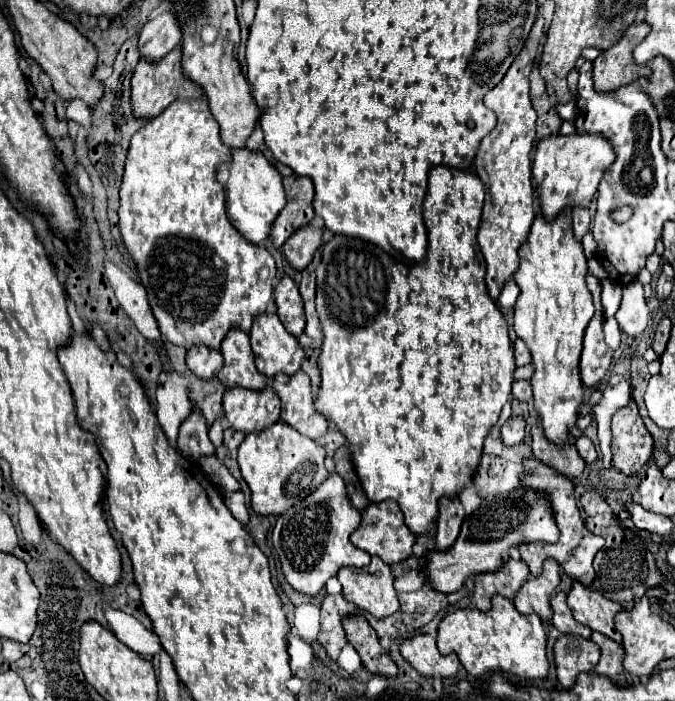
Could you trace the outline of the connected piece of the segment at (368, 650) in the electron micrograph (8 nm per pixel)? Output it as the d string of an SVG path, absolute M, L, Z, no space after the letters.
M347 617L343 621L343 627L345 627L345 633L347 633L349 643L361 655L363 665L371 673L381 675L381 677L389 677L389 679L395 679L397 677L397 665L383 651L375 629L367 623L365 617Z

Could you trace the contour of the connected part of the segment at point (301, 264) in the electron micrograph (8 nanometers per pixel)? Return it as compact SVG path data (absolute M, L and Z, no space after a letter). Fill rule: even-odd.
M307 225L307 227L301 227L301 231L293 233L285 241L283 257L295 271L303 271L307 263L311 263L313 253L317 251L319 245L321 245L321 229Z

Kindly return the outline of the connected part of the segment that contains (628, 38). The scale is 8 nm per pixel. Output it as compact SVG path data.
M633 23L629 31L593 61L593 85L597 93L611 93L623 85L631 85L641 77L649 77L651 69L633 63L633 49L649 33L647 23Z

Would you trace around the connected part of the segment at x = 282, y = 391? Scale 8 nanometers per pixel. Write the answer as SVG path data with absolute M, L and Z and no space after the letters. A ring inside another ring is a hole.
M303 371L295 375L277 375L277 379L271 381L271 389L281 399L281 421L315 441L325 435L329 423L313 409L311 381Z

